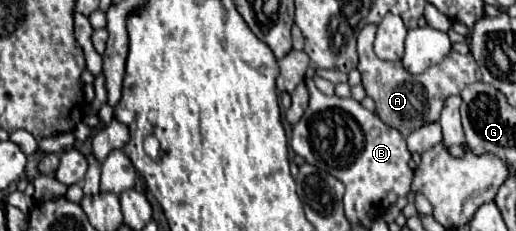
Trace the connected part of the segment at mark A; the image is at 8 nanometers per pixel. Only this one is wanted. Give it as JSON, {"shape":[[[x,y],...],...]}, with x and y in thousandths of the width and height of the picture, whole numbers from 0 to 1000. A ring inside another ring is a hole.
{"shape":[[[721,100],[705,108],[694,143],[694,247],[698,247],[694,307],[702,325],[702,368],[709,385],[709,411],[721,420],[729,446],[729,498],[748,541],[771,558],[783,593],[795,567],[814,558],[818,541],[849,524],[864,420],[891,411],[891,394],[903,368],[930,351],[926,281],[911,229],[891,238],[884,221],[872,221],[857,273],[829,290],[818,325],[798,325],[779,290],[779,264],[740,264],[729,247],[721,212],[725,152],[729,152],[729,108]],[[814,377],[818,377],[818,411],[814,411]]]}

